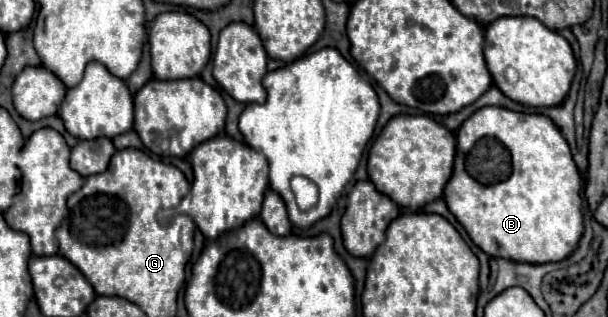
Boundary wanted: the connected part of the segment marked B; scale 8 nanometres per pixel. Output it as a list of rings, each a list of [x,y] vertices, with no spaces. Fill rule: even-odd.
[[[483,107],[475,111],[457,131],[457,153],[453,175],[445,185],[443,199],[455,219],[465,227],[473,243],[491,257],[517,263],[557,263],[567,259],[581,235],[581,177],[571,157],[565,137],[545,115],[517,113],[503,107]]]

